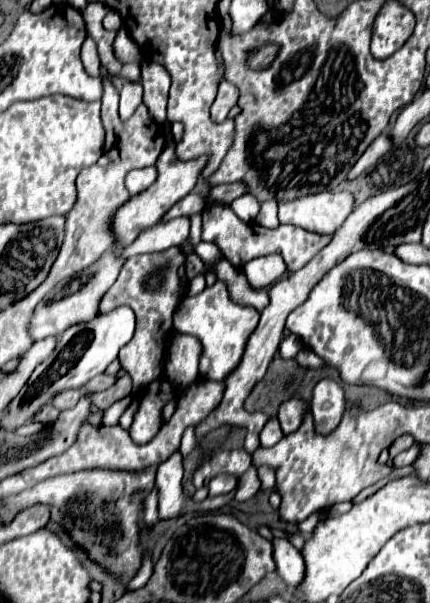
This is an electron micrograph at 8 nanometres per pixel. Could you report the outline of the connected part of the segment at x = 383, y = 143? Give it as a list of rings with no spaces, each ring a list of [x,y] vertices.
[[[381,133],[369,147],[367,147],[367,151],[359,157],[359,161],[351,167],[351,171],[349,171],[349,179],[355,179],[357,175],[361,175],[363,171],[367,171],[369,167],[375,167],[375,163],[389,151],[393,147],[393,143],[391,143],[391,137],[389,137],[389,133]]]

